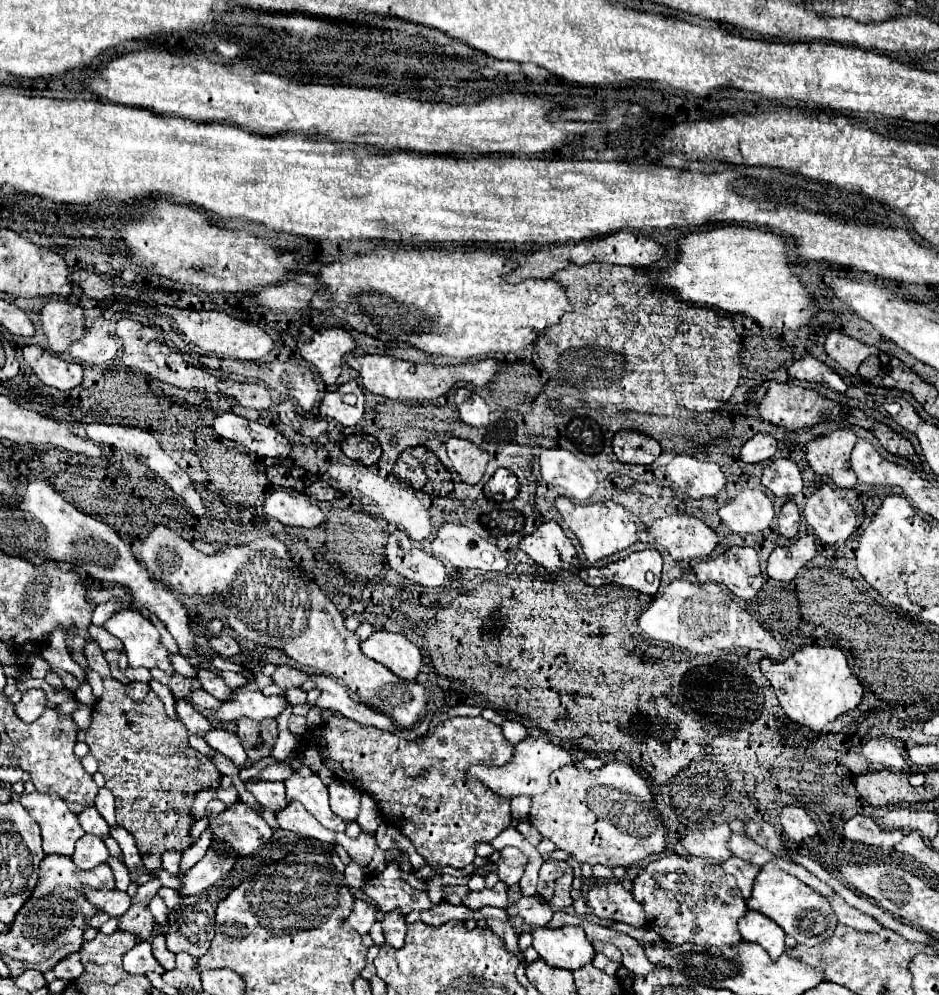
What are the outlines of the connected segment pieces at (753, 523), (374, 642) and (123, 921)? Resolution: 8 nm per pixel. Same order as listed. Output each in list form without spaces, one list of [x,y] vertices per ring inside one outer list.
[[[743,489],[719,507],[719,517],[735,533],[759,533],[771,525],[775,511],[773,501],[763,491]]]
[[[373,631],[369,639],[361,641],[361,651],[369,659],[389,667],[395,675],[405,681],[415,679],[421,669],[419,649],[399,633]]]
[[[151,879],[145,885],[141,885],[137,895],[131,901],[131,907],[127,909],[127,913],[119,917],[117,929],[125,931],[125,933],[133,933],[137,943],[147,941],[153,933],[153,915],[149,911],[149,901],[155,897],[159,887],[161,887],[159,879]]]

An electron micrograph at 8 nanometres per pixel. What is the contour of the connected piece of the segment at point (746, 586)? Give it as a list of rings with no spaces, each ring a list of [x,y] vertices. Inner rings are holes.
[[[733,547],[717,559],[699,561],[693,571],[701,583],[727,585],[741,599],[755,597],[763,579],[757,553],[751,547]]]

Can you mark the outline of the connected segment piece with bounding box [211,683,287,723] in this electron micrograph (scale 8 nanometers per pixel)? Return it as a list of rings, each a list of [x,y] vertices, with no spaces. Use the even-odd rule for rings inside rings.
[[[243,685],[235,689],[233,697],[223,701],[219,709],[211,711],[211,717],[223,723],[237,721],[241,717],[249,717],[255,721],[277,717],[287,705],[285,697],[265,697],[255,685]]]

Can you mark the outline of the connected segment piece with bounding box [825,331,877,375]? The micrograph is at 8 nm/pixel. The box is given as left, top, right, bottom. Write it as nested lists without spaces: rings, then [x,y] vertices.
[[[831,331],[825,341],[825,351],[831,359],[835,359],[843,369],[847,369],[851,375],[857,375],[859,365],[865,357],[877,353],[875,347],[867,347],[859,343],[857,339],[851,339],[839,331]]]

